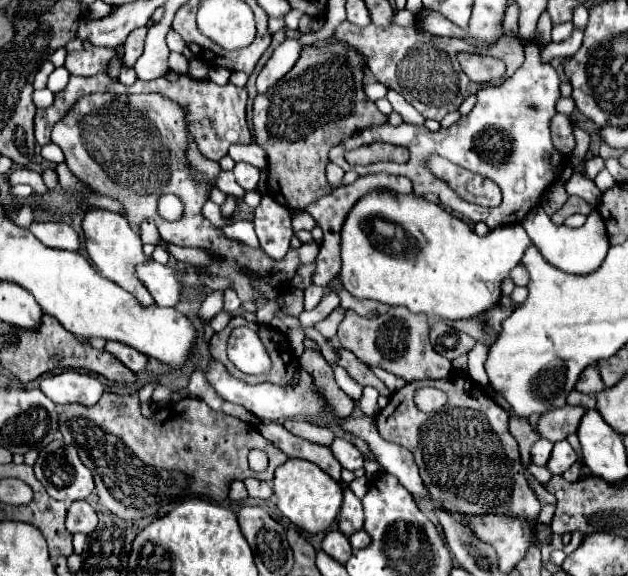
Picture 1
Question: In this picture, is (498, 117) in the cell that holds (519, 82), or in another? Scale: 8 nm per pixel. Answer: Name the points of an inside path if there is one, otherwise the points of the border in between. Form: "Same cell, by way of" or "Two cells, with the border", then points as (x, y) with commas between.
Same cell, by way of (513, 100)

